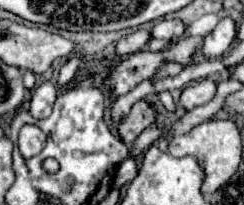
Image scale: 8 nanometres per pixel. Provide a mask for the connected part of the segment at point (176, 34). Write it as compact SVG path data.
M161 20L151 30L151 36L153 38L163 38L163 40L177 40L183 34L185 34L183 20Z

